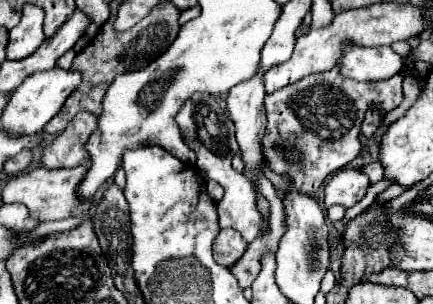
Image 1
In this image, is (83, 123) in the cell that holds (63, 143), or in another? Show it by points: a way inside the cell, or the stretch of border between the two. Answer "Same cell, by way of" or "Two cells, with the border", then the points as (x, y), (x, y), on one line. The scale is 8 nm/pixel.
Same cell, by way of (73, 136)

